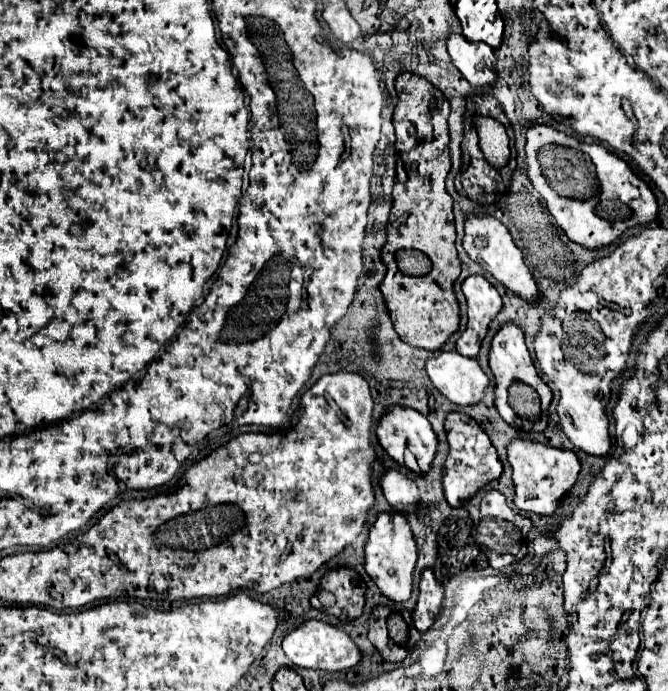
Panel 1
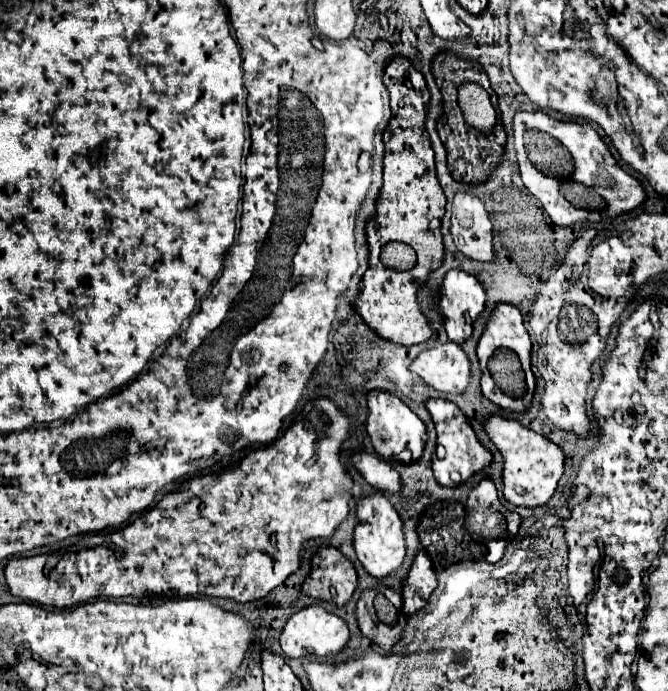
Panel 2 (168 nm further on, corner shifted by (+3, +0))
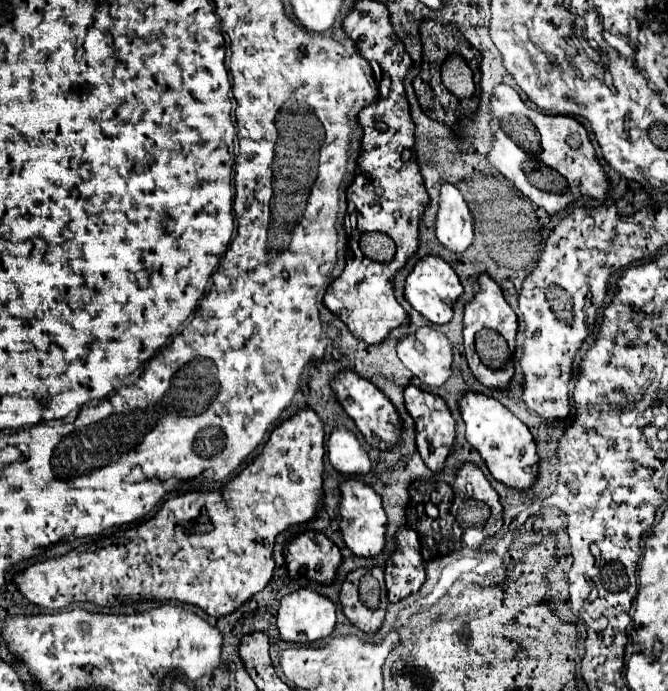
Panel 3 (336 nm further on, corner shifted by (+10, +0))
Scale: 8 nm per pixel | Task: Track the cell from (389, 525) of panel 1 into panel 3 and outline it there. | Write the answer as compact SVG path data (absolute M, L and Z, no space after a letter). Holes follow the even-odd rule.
M346 480L342 486L342 500L340 500L340 530L344 536L346 546L360 558L376 558L382 554L386 544L386 512L382 508L380 496L362 480Z

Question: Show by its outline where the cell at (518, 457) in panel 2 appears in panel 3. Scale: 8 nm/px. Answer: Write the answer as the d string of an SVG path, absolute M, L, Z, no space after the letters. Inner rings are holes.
M468 392L460 400L460 410L466 422L466 438L474 448L478 448L490 474L506 488L528 492L534 486L540 470L540 456L536 452L536 442L528 426L518 420L508 408L504 408L498 400L476 392Z

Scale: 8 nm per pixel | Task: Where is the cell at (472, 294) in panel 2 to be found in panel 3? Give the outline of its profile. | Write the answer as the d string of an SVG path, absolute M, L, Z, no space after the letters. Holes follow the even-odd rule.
M426 256L422 258L410 276L406 278L406 288L404 288L404 298L412 304L414 310L418 310L430 324L442 326L448 324L454 316L454 304L456 300L464 294L464 288L456 276L456 272L450 268L448 262L444 262L438 256Z

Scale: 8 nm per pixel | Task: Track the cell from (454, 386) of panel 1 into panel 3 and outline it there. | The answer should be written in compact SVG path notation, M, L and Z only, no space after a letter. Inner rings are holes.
M420 328L396 346L402 364L426 386L442 386L452 376L454 348L436 328Z

